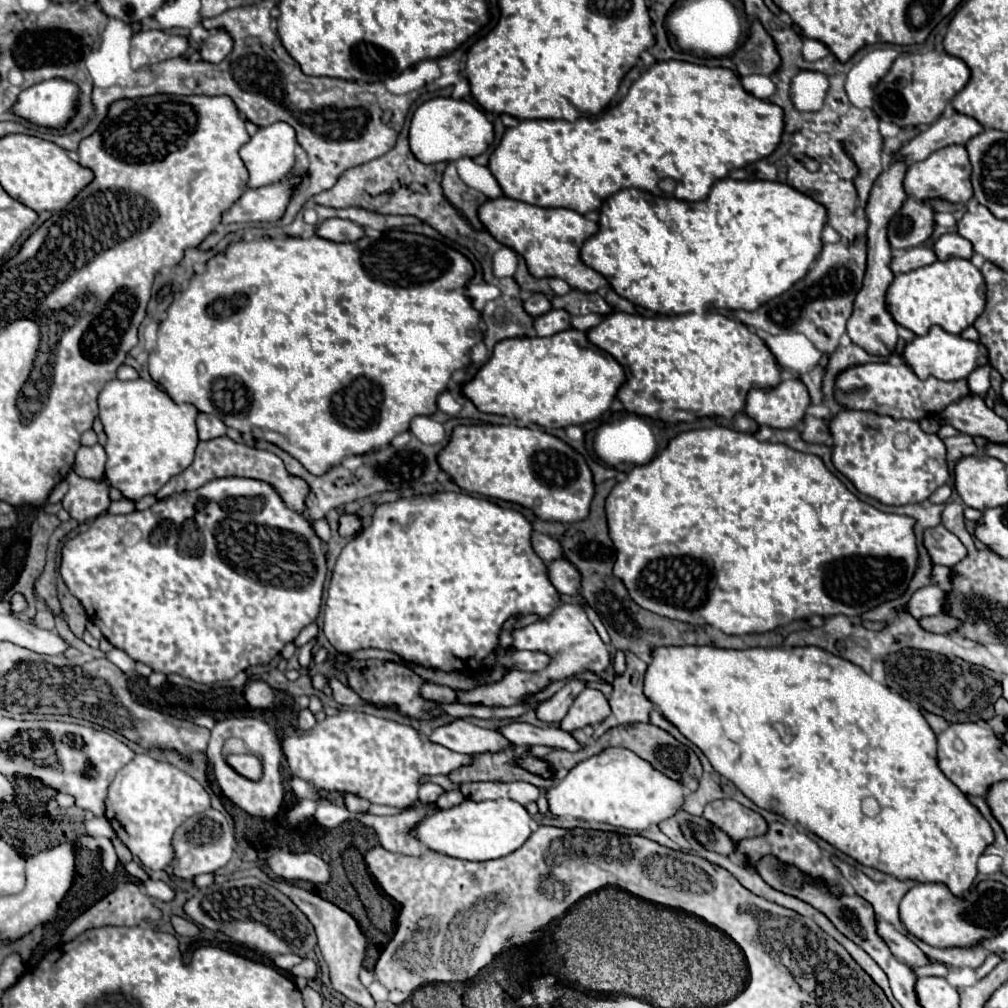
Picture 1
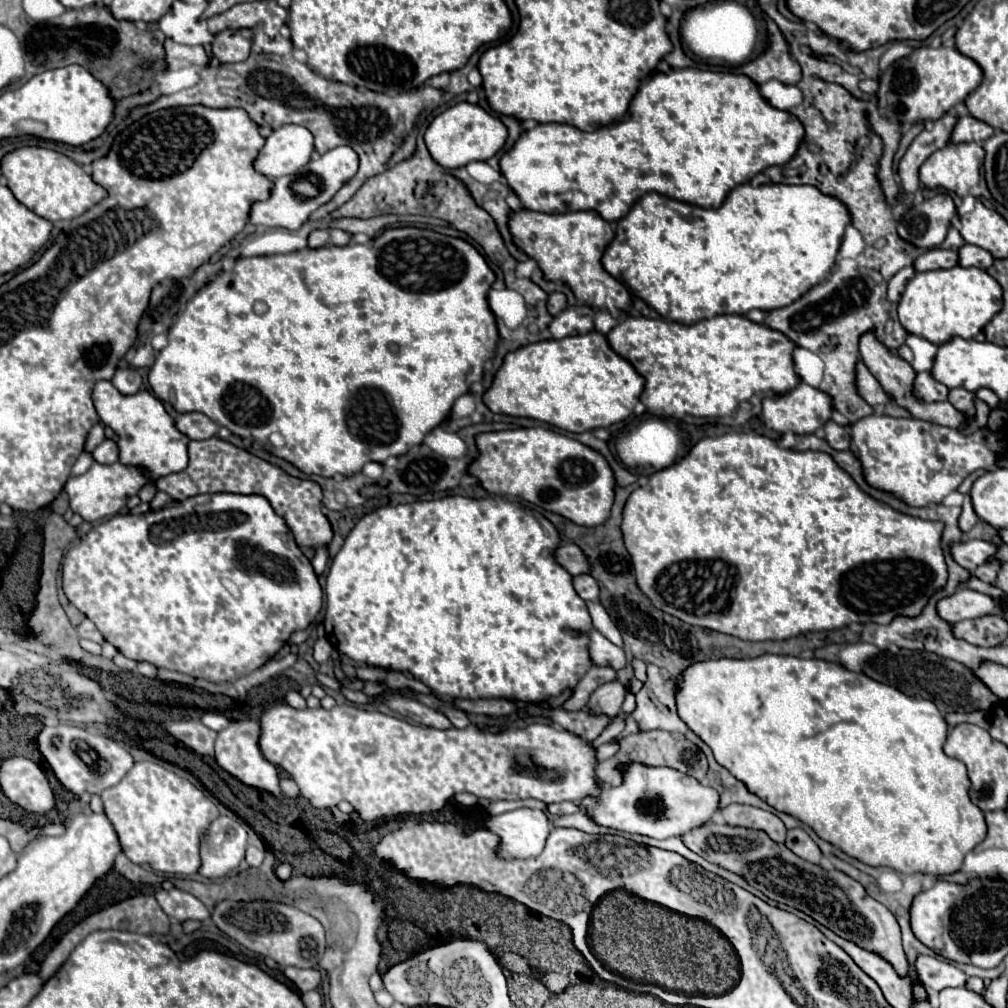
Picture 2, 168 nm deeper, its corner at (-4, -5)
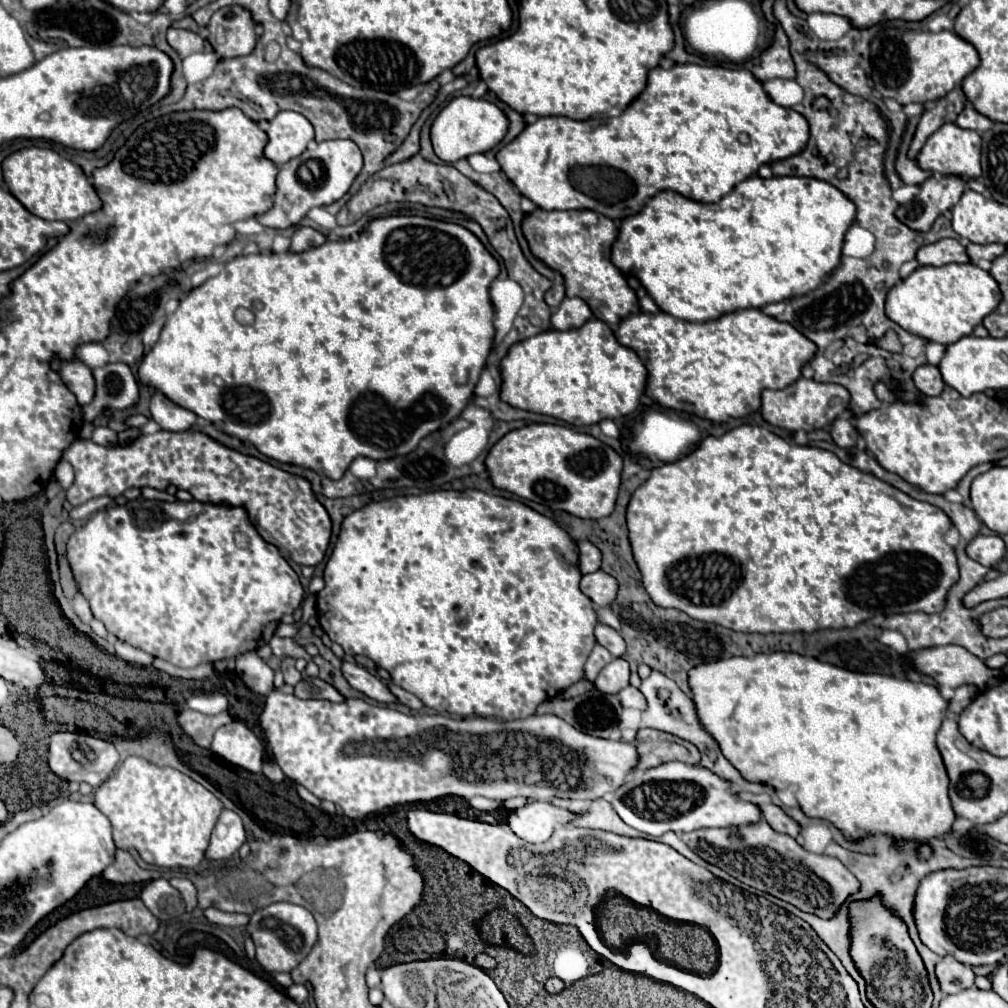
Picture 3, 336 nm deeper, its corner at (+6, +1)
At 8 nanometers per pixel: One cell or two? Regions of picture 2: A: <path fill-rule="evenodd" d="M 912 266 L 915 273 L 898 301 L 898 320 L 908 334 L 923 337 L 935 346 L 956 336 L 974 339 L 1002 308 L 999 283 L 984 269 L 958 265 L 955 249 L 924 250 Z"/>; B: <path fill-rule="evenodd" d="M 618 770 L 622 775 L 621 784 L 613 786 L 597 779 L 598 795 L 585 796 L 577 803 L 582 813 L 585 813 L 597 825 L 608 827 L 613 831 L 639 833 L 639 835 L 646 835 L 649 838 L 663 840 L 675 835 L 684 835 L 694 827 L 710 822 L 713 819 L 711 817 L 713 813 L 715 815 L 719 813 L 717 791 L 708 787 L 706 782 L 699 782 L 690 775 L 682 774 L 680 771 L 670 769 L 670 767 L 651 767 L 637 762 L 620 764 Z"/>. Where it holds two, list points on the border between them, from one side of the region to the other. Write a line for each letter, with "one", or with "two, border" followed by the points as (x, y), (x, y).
A: two, border (957, 264), (949, 268), (936, 268), (915, 272)
B: one

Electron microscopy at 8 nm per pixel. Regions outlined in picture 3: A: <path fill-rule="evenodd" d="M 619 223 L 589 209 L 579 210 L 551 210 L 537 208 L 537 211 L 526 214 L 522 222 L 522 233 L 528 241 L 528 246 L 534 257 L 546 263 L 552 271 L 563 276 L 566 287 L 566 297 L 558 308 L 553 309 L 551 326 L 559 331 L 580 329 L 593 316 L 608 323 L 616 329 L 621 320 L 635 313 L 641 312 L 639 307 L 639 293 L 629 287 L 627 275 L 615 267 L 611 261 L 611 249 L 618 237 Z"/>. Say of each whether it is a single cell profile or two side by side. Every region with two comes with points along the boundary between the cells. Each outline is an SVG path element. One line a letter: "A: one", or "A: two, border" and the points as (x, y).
A: two, border (566, 296), (579, 296), (590, 308), (593, 315)

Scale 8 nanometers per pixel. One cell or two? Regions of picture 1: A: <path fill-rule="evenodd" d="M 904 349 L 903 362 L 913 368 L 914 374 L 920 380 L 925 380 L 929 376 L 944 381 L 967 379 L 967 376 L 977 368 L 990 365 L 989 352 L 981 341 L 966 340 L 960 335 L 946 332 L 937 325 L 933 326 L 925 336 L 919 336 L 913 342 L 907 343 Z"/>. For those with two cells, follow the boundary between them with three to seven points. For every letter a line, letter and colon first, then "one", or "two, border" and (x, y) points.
A: one

